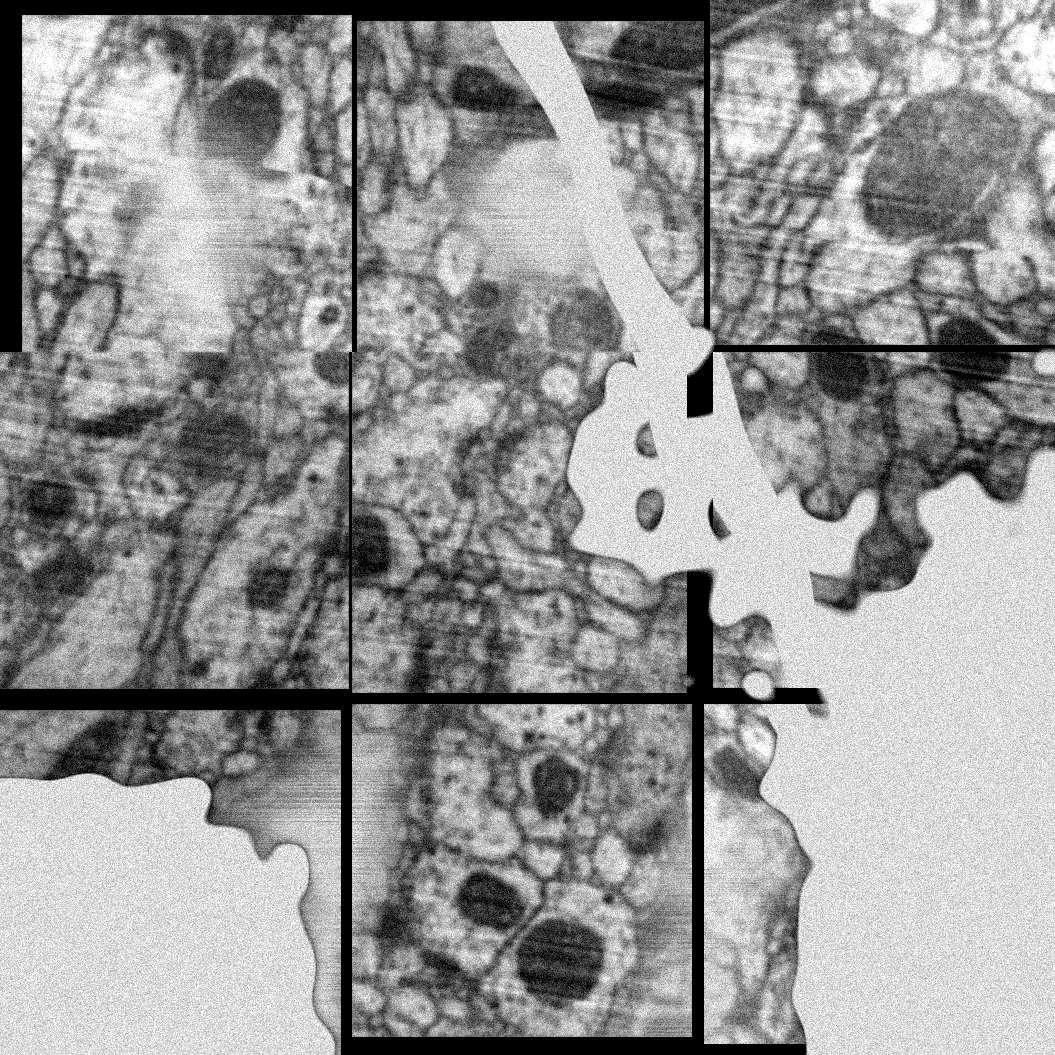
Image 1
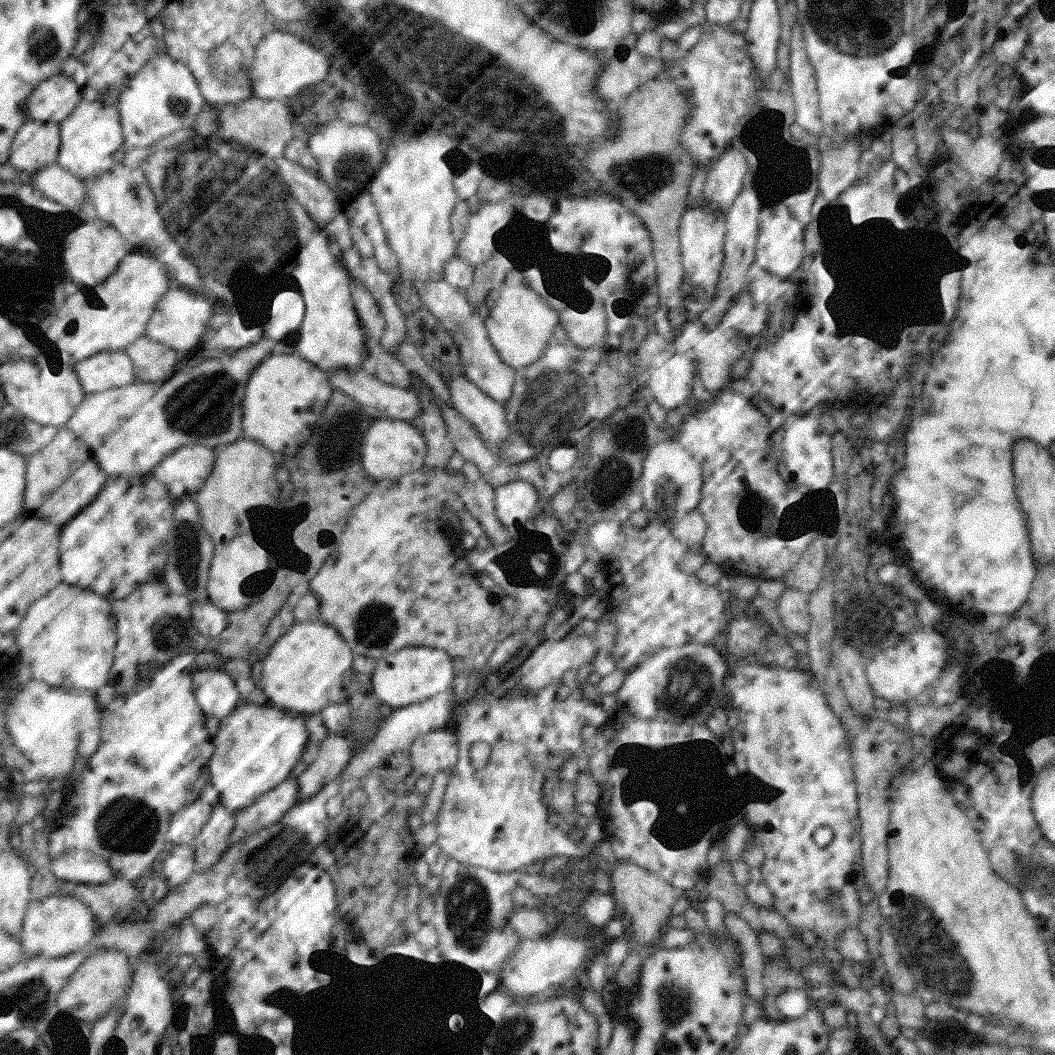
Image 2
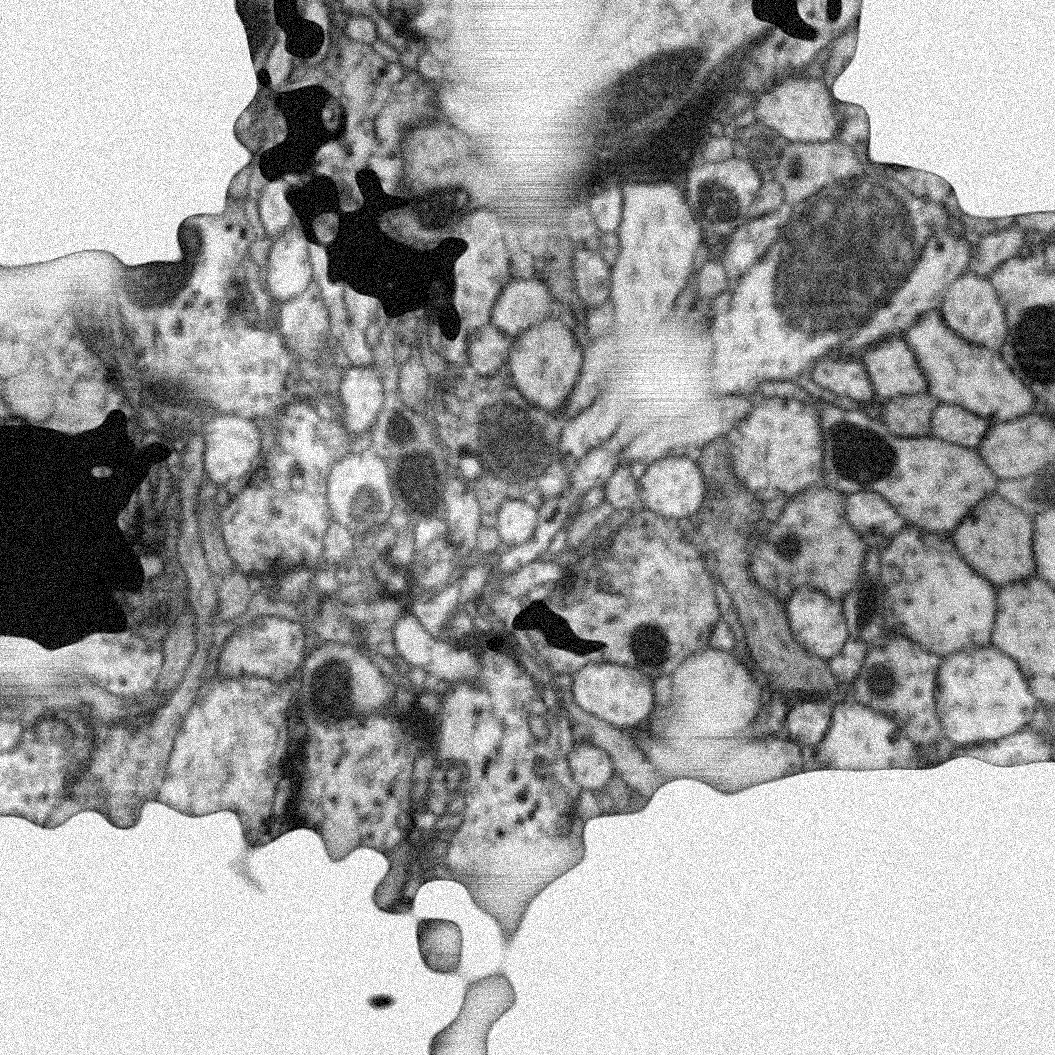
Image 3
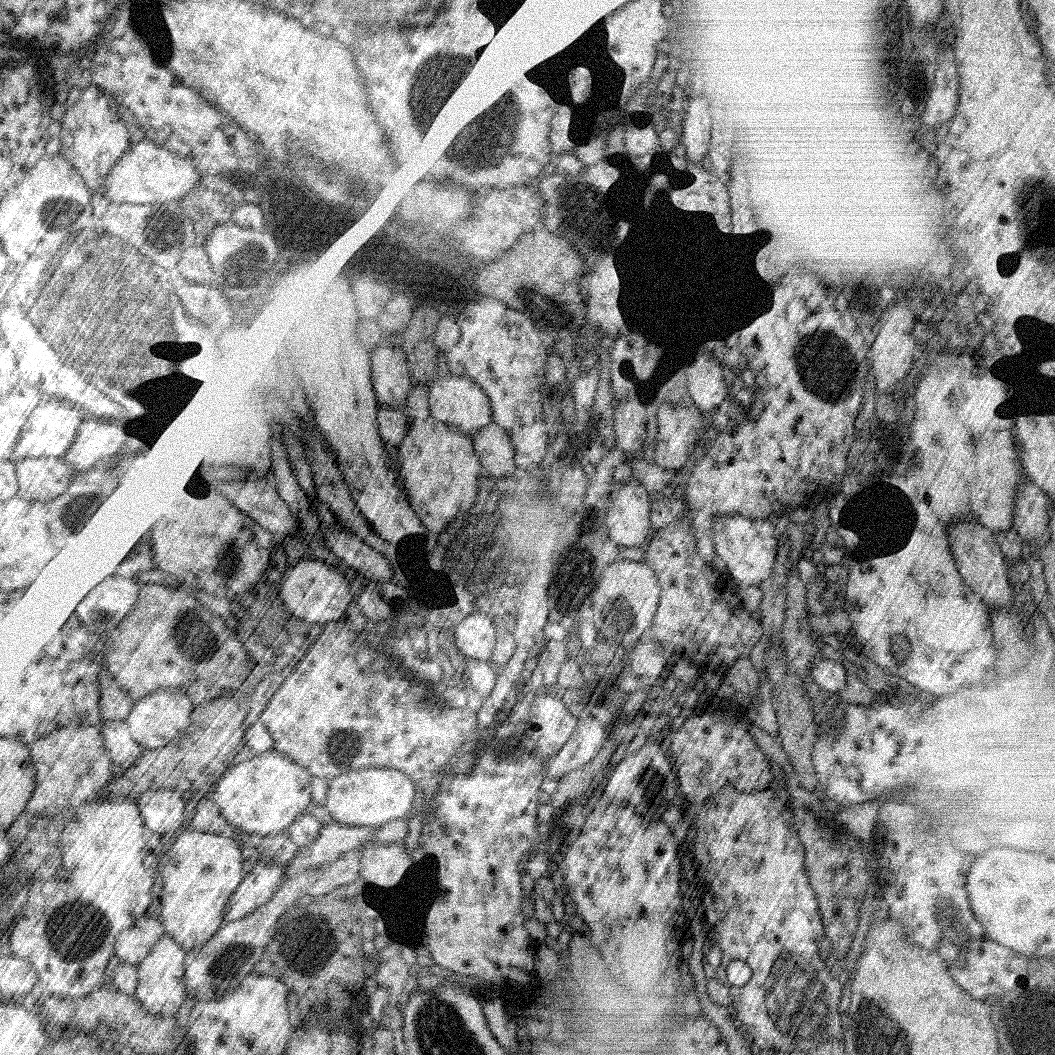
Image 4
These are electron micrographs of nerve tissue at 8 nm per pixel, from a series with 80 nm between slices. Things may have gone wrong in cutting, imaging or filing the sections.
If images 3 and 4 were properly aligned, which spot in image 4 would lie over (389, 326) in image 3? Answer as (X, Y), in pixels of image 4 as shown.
(600, 431)

